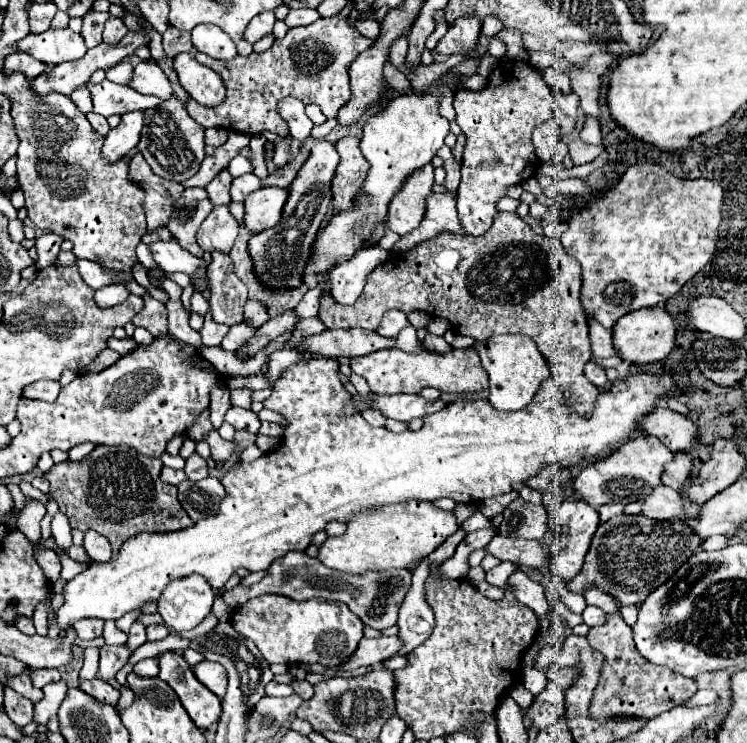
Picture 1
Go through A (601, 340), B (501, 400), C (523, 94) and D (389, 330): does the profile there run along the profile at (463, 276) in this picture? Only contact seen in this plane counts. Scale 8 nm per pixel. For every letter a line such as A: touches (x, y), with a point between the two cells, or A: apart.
A: touches (588, 332)
B: touches (527, 336)
C: touches (484, 232)
D: touches (385, 312)

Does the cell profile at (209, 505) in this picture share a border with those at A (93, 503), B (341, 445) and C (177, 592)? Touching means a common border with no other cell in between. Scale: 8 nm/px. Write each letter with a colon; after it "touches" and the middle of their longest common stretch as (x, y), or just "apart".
A: touches (182, 506)
B: touches (218, 506)
C: apart

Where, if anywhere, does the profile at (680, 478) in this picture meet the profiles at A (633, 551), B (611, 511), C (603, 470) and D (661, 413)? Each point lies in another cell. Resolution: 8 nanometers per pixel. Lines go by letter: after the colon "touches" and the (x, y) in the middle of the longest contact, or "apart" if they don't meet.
A: apart
B: apart
C: touches (663, 467)
D: touches (681, 451)

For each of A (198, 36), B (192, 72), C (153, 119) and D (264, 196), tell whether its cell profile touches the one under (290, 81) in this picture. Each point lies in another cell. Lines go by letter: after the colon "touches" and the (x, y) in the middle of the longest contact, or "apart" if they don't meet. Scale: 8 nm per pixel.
A: touches (215, 58)
B: touches (218, 75)
C: touches (195, 119)
D: apart

